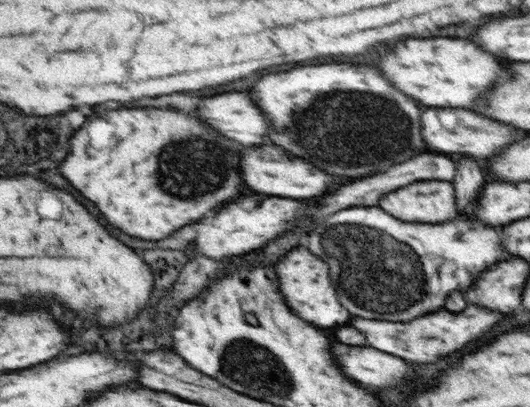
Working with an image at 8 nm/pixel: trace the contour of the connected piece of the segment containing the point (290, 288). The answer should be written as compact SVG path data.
M293 247L291 251L287 251L283 259L275 263L275 273L279 273L279 289L285 295L287 305L291 305L291 309L305 321L311 321L313 325L319 327L331 327L331 325L343 325L349 319L349 313L339 305L335 297L327 265L307 249Z

